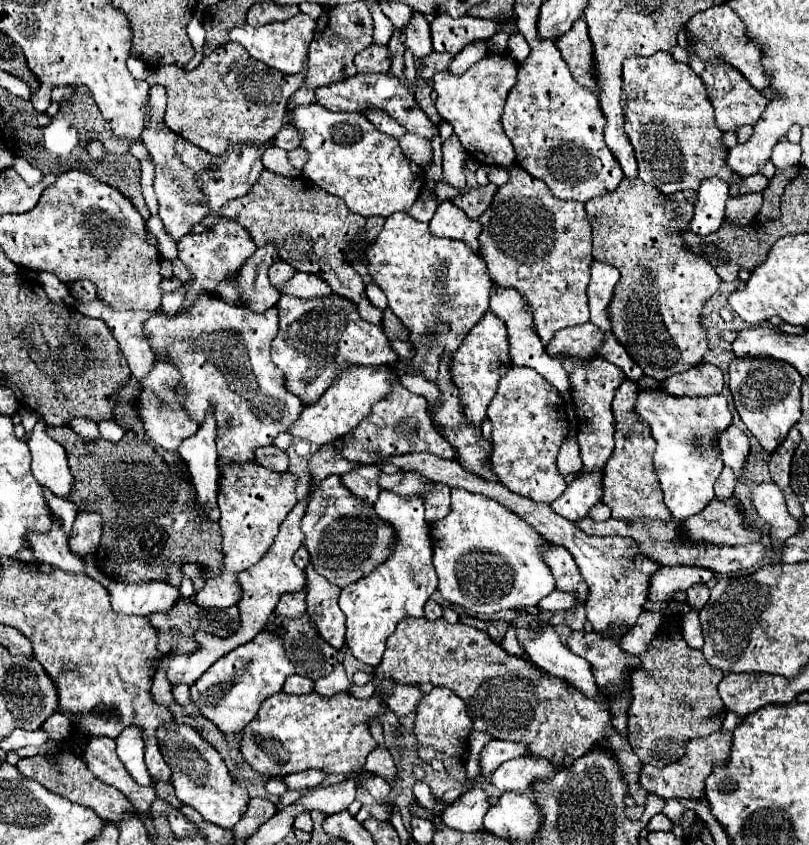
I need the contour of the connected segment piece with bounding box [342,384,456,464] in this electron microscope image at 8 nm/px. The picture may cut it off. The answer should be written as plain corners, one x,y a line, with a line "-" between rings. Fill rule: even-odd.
394,384
394,390
390,396
386,396
384,400
380,400
374,408
372,414
366,416
356,430
352,430
350,434
346,434
346,442
348,446
344,446
342,454
350,460
362,462
364,464
364,452
372,452
372,450
380,450
382,454
390,456
390,454
404,454
404,452
432,452
440,458
456,458
454,448
444,442
444,438
438,434
428,408
426,408
426,400
418,394
412,394
410,390
406,390
402,384

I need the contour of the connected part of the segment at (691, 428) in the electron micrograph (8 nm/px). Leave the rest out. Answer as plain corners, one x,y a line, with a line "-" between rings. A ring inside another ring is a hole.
658,388
638,394
636,412
650,424
652,436
658,442
654,454
654,466
664,492
664,504
668,506
668,510
676,520
684,520
688,516
698,514
714,498
714,482
722,470
722,460
714,436
704,434
706,420
698,420
698,416
696,420
692,420
692,416
688,416
686,412
716,412
714,414
718,420
716,428
720,428
720,420
726,426
726,412
730,412
726,398
722,394
708,398
676,397
664,394

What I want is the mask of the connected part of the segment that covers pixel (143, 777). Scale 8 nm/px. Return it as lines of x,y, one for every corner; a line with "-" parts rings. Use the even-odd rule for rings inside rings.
130,726
120,738
116,738
118,744
118,756
126,770
130,774
136,774
136,782
142,786
150,784
150,776
144,764
144,740
142,730
136,730
136,726

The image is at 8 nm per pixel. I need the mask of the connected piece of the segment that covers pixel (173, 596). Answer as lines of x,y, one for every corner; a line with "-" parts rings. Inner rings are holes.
88,554
88,558
84,558
84,562
86,562
86,574
108,588
110,598
112,598
112,608
120,614
150,616
152,612
170,610
176,602
180,602
180,598
184,598
180,588
172,586
168,582
148,580
148,582
124,584
118,580
106,578
96,568
92,554

